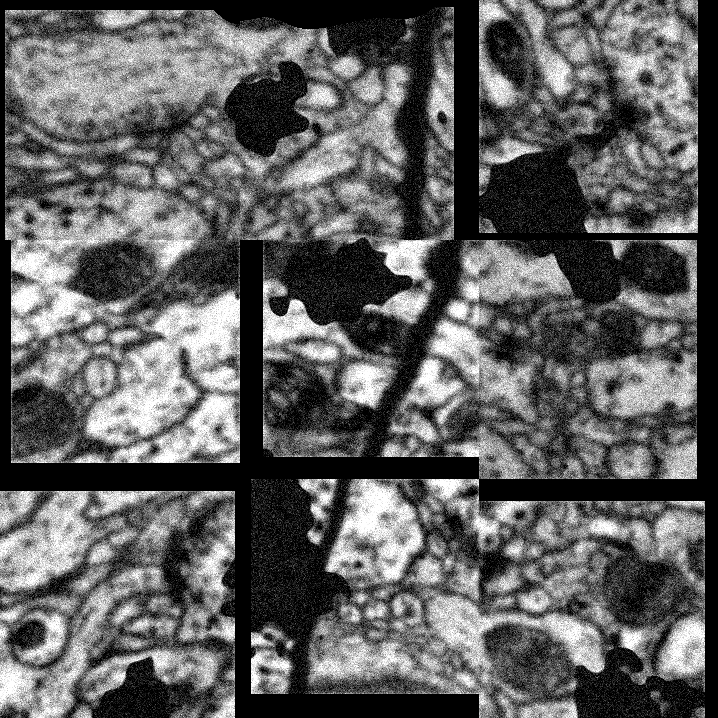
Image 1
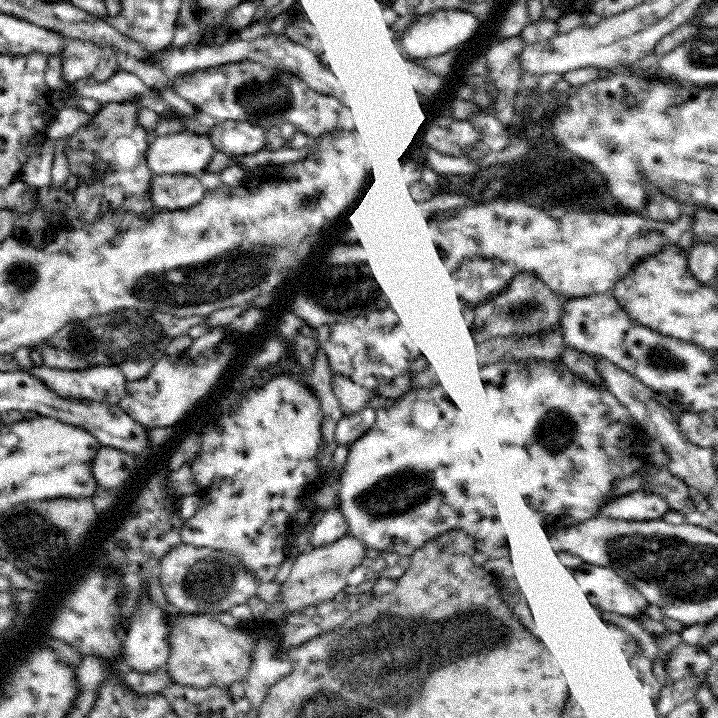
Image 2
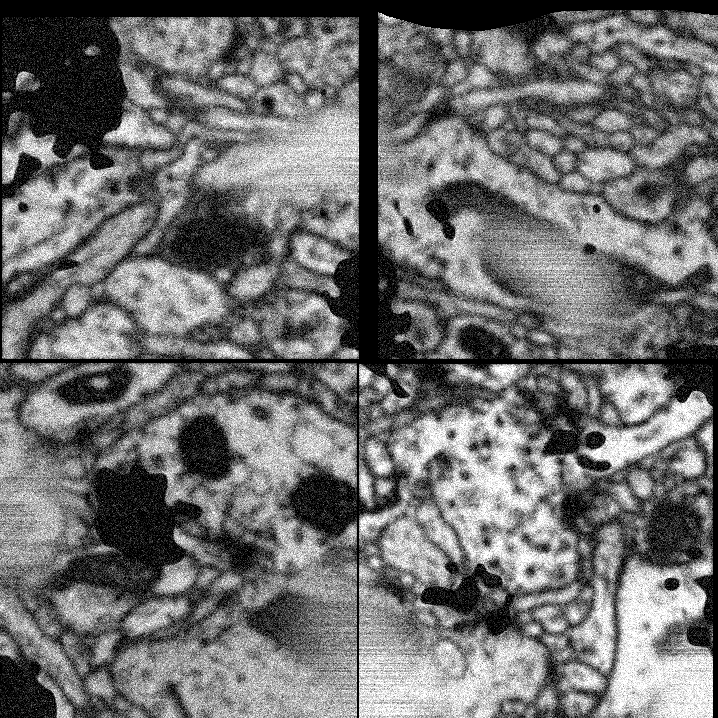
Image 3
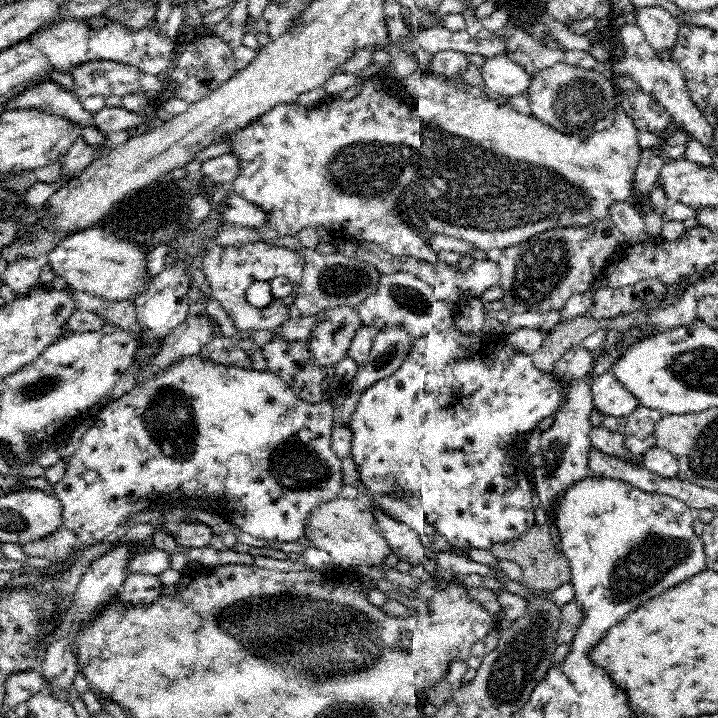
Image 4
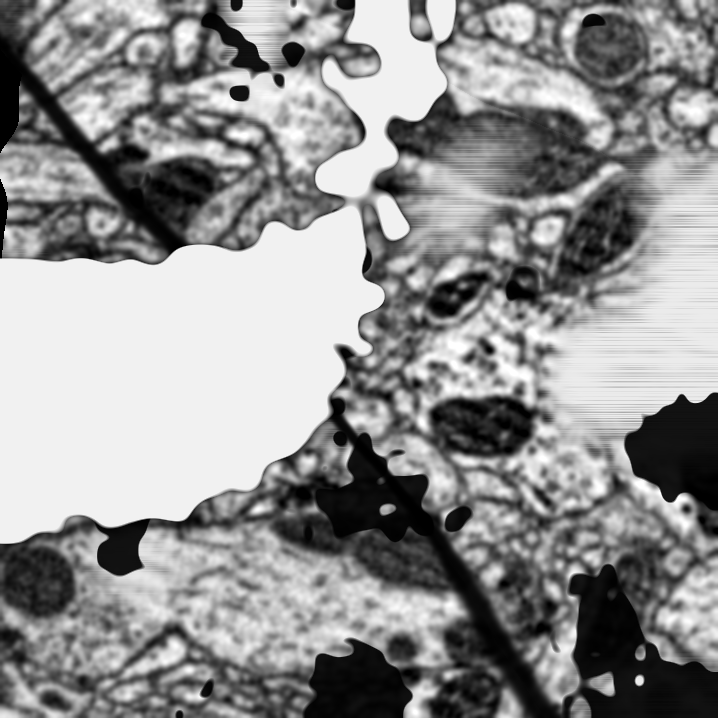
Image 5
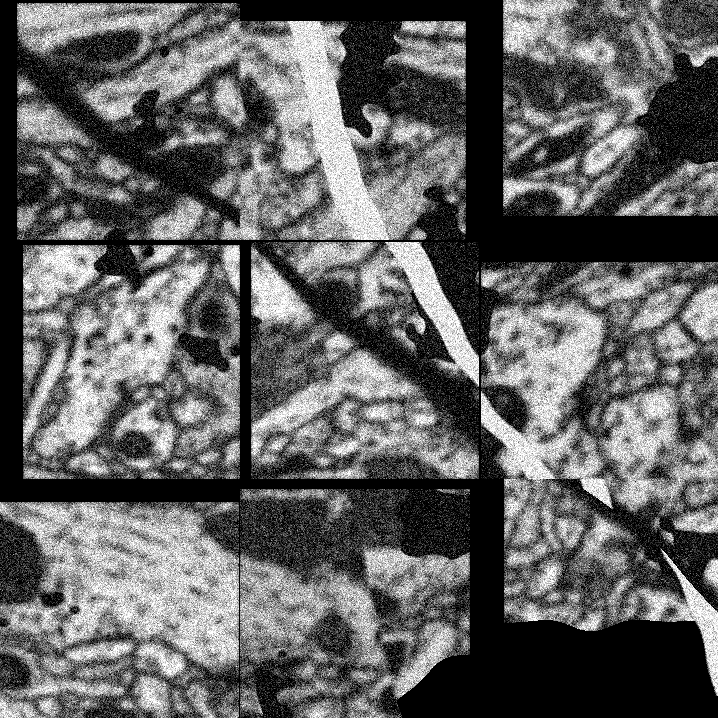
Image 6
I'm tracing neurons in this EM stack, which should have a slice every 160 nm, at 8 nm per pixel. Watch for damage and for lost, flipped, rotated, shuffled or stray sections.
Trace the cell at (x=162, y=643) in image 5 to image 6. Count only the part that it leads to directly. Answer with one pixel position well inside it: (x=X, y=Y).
(x=108, y=650)

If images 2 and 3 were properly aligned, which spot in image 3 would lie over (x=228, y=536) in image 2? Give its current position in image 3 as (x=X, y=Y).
(x=529, y=540)

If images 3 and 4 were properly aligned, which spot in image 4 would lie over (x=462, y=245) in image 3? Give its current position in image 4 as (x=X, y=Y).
(x=391, y=202)

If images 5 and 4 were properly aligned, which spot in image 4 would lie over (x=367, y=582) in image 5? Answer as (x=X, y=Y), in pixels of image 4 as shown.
(x=248, y=651)

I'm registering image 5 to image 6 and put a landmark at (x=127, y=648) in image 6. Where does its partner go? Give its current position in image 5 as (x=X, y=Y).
(x=172, y=665)

